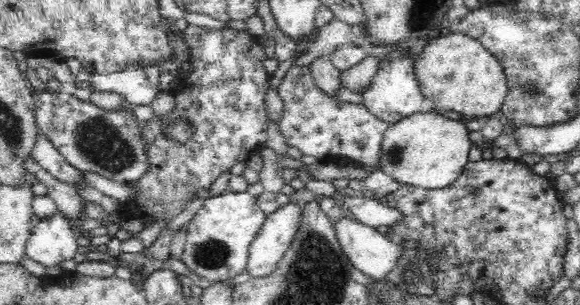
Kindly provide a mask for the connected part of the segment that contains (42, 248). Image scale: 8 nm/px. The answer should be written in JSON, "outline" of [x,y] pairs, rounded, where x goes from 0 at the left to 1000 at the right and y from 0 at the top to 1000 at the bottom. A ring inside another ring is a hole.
{"outline":[[[100,689],[84,711],[69,715],[50,761],[43,833],[79,875],[119,852],[133,826],[136,757]]]}

